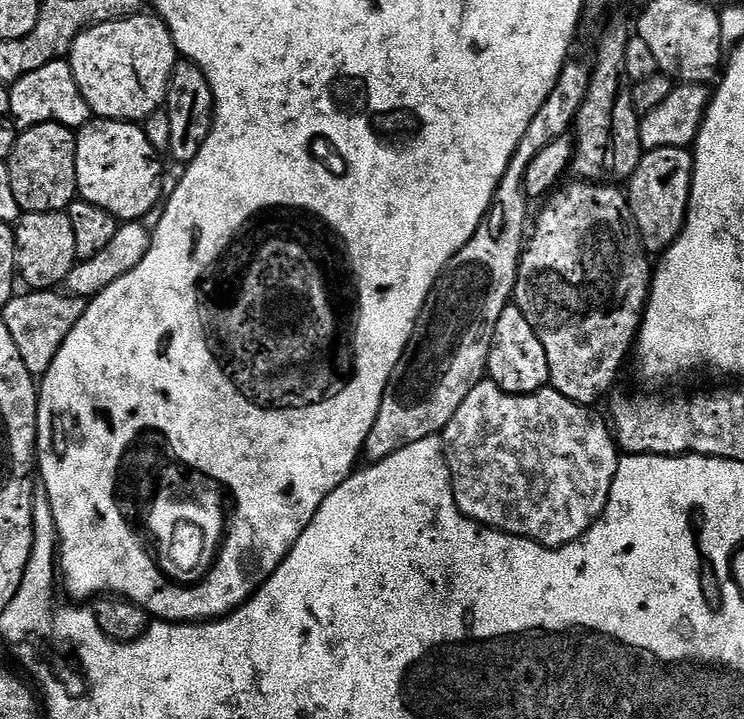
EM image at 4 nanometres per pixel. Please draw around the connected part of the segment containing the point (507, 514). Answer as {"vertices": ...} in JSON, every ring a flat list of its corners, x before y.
{"vertices":[[483,378,478,381,466,400,458,407,457,412,450,422,443,428,442,443,444,445,444,457,448,459,448,473,452,475,452,493,456,499,456,505,460,507,460,513,477,520,485,528,495,528,498,532,506,532,509,536,521,536,524,540,532,540,544,548,560,548,563,544,569,544,583,536,588,528,599,516,604,513,606,502,610,498,610,486,614,482,614,474,618,470,618,462,621,453,614,439,613,429,609,421,604,420,591,407,570,402,562,394,558,394,550,386,545,386,525,396,515,396,509,392,503,392,492,380]]}

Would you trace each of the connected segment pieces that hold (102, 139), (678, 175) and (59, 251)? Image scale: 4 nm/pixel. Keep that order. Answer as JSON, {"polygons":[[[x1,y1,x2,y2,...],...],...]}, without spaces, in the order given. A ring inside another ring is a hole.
{"polygons":[[[96,118,79,129,76,140,76,191,79,199,106,210,120,222,143,221,143,216,156,203,161,203,161,157,154,146,150,146,139,123]],[[687,147,650,150,641,155,635,173,627,183,628,204,634,214,644,248,651,255,661,255,681,232,692,190,693,163,693,153]],[[67,211,60,212,46,212,46,213,32,213,25,212,21,215,20,219,14,224,14,231,16,234,16,271,19,279,28,283,27,287,32,290,56,290,67,281,68,275,72,267,78,263,76,258,76,251,74,250,74,226,70,226,70,218]]]}

